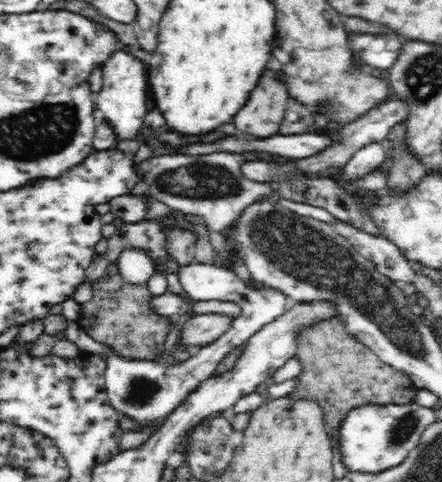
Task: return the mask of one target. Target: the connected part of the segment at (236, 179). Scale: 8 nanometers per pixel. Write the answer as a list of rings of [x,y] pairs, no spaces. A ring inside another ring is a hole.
[[[216,152],[216,154],[204,154],[204,156],[188,156],[184,154],[168,154],[148,158],[140,164],[143,173],[141,181],[148,185],[145,194],[151,196],[154,202],[166,204],[172,211],[184,214],[188,218],[201,221],[207,226],[213,241],[215,252],[218,256],[228,258],[230,270],[233,271],[246,285],[253,284],[252,289],[261,289],[264,285],[254,281],[250,271],[238,255],[230,253],[230,247],[222,235],[223,228],[230,226],[235,219],[246,210],[250,203],[260,201],[274,194],[272,186],[267,183],[255,182],[245,178],[242,173],[242,156],[228,154],[228,152]]]

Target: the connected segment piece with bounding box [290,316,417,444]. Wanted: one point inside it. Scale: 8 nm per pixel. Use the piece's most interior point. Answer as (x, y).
(340, 370)

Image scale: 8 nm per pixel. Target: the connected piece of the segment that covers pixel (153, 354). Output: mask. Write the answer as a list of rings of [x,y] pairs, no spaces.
[[[109,268],[107,274],[91,283],[93,297],[81,304],[81,314],[76,320],[79,327],[88,333],[96,341],[108,345],[120,357],[128,360],[146,359],[156,360],[164,352],[164,342],[170,330],[170,317],[160,316],[154,307],[149,306],[149,300],[153,294],[148,289],[148,284],[130,284],[117,272],[116,268]]]

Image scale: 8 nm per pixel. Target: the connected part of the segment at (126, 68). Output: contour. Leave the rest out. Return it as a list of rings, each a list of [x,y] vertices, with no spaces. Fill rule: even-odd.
[[[120,48],[109,56],[101,69],[103,83],[97,94],[94,94],[95,106],[102,113],[103,119],[111,126],[118,143],[124,140],[136,140],[142,128],[142,118],[146,116],[150,106],[145,63]]]

